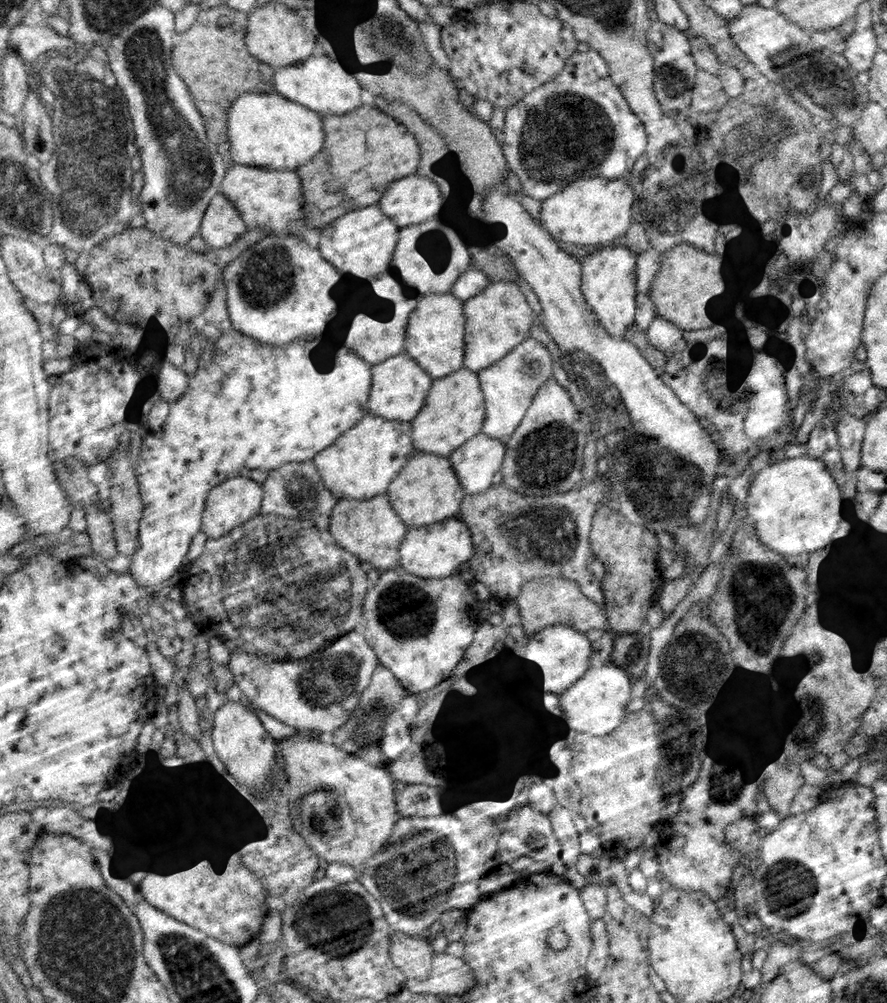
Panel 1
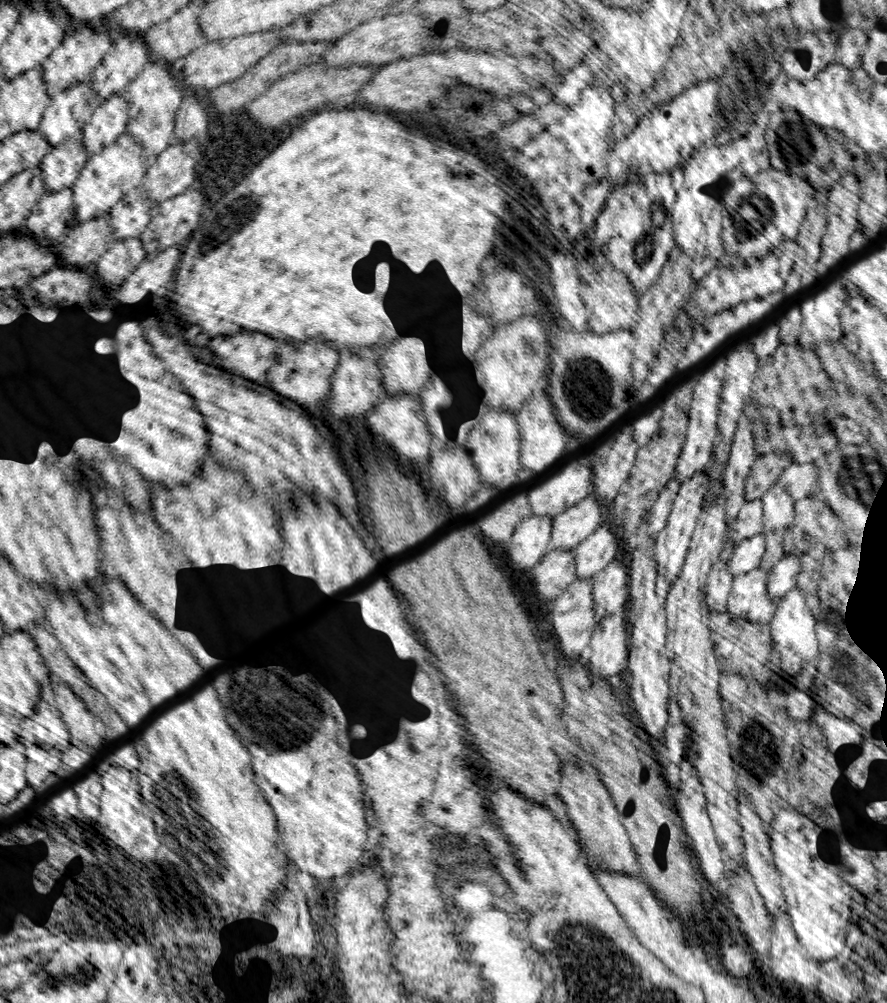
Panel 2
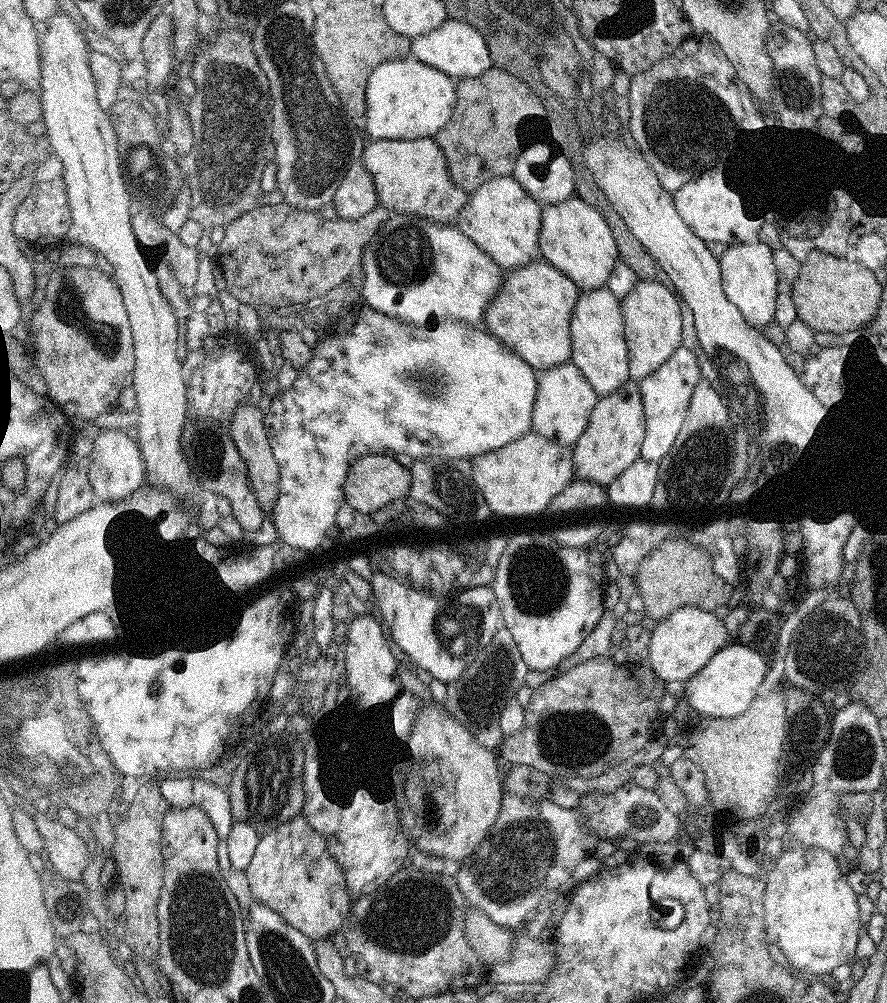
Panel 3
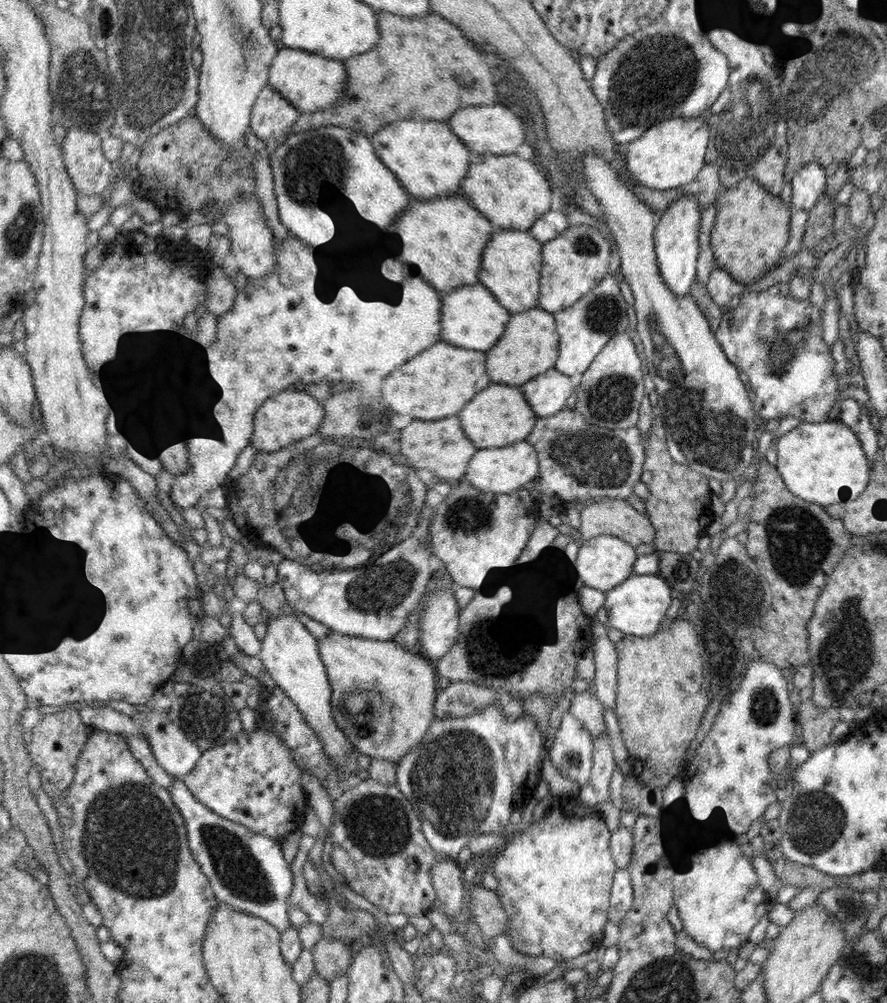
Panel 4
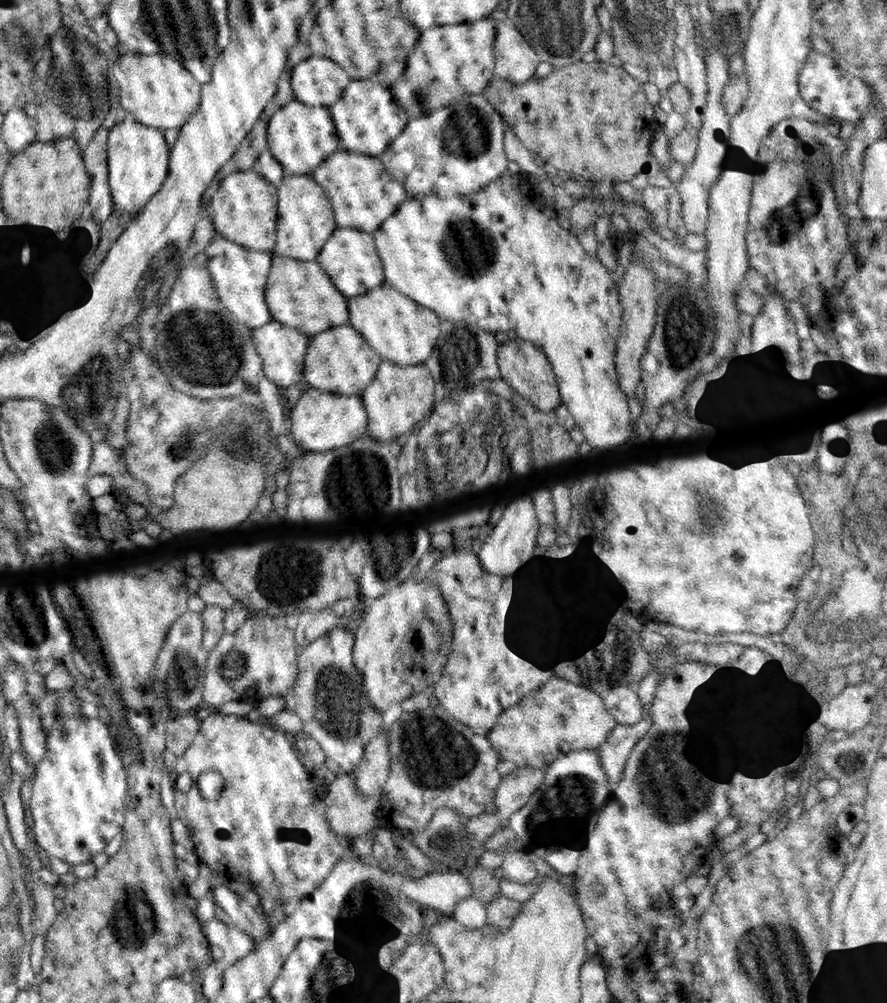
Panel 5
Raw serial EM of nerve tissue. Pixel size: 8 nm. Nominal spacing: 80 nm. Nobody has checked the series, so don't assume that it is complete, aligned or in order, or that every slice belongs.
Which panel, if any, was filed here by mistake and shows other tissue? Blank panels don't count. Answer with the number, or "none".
2

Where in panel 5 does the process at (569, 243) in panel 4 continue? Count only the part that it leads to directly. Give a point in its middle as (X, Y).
(244, 209)

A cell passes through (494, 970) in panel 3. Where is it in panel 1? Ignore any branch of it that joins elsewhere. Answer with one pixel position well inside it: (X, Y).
(450, 976)

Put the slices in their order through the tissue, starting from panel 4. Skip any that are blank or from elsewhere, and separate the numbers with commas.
4, 1, 3, 5

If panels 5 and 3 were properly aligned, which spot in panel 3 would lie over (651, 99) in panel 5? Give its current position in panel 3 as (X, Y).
(222, 234)

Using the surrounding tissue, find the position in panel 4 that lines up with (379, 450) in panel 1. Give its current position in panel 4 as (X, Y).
(454, 377)

